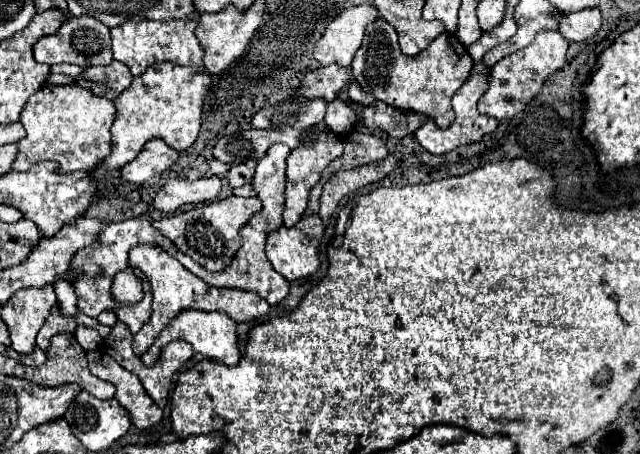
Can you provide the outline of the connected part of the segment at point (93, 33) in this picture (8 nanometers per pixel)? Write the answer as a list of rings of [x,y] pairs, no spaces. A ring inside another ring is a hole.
[[[71,16],[67,18],[61,28],[51,34],[41,38],[35,48],[33,48],[35,60],[43,62],[43,64],[59,64],[59,62],[69,62],[69,64],[79,64],[83,68],[89,66],[105,66],[113,60],[113,52],[111,52],[111,40],[109,40],[109,28],[103,26],[97,18],[93,16]]]

